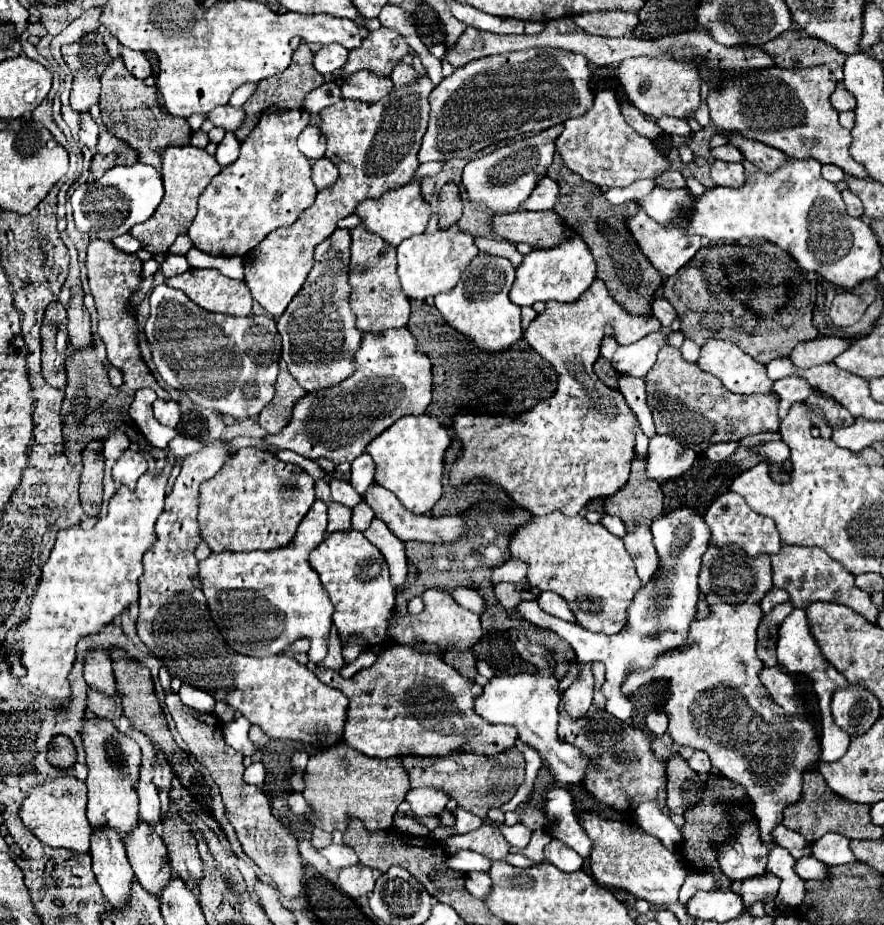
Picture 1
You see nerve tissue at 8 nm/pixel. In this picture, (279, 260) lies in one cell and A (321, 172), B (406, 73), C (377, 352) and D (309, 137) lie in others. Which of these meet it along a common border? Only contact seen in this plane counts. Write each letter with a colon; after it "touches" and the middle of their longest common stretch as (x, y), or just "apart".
A: touches (336, 169)
B: touches (408, 85)
C: apart
D: touches (325, 140)

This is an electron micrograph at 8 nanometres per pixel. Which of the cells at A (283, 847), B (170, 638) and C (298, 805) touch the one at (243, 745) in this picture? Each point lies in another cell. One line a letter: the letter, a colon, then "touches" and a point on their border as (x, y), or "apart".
A: touches (228, 743)
B: touches (246, 719)
C: apart

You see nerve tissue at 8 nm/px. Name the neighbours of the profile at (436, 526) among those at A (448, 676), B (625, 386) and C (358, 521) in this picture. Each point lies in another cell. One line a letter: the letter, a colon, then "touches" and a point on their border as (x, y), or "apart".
A: apart
B: apart
C: touches (369, 506)

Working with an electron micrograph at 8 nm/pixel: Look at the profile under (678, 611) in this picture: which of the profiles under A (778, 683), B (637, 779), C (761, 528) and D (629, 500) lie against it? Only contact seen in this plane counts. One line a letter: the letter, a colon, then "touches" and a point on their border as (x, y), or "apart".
A: apart
B: touches (614, 716)
C: touches (707, 530)
D: touches (656, 517)

